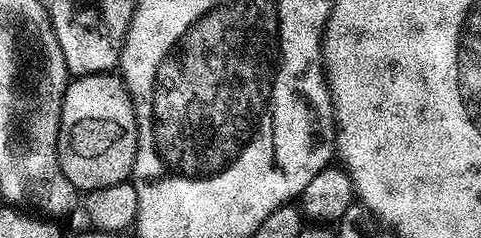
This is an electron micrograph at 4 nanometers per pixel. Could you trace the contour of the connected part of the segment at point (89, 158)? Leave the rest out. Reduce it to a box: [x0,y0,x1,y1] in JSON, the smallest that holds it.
[58,73,138,193]

